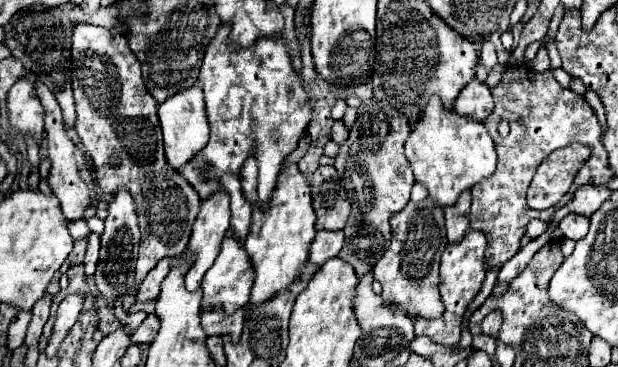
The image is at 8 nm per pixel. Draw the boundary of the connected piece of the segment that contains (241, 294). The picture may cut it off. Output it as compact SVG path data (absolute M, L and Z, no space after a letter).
M225 238L215 264L207 270L201 282L201 290L203 290L201 310L221 310L225 316L235 314L249 300L253 276L255 274L251 272L251 262L247 260L247 252L243 252L243 244L235 242L235 238Z

